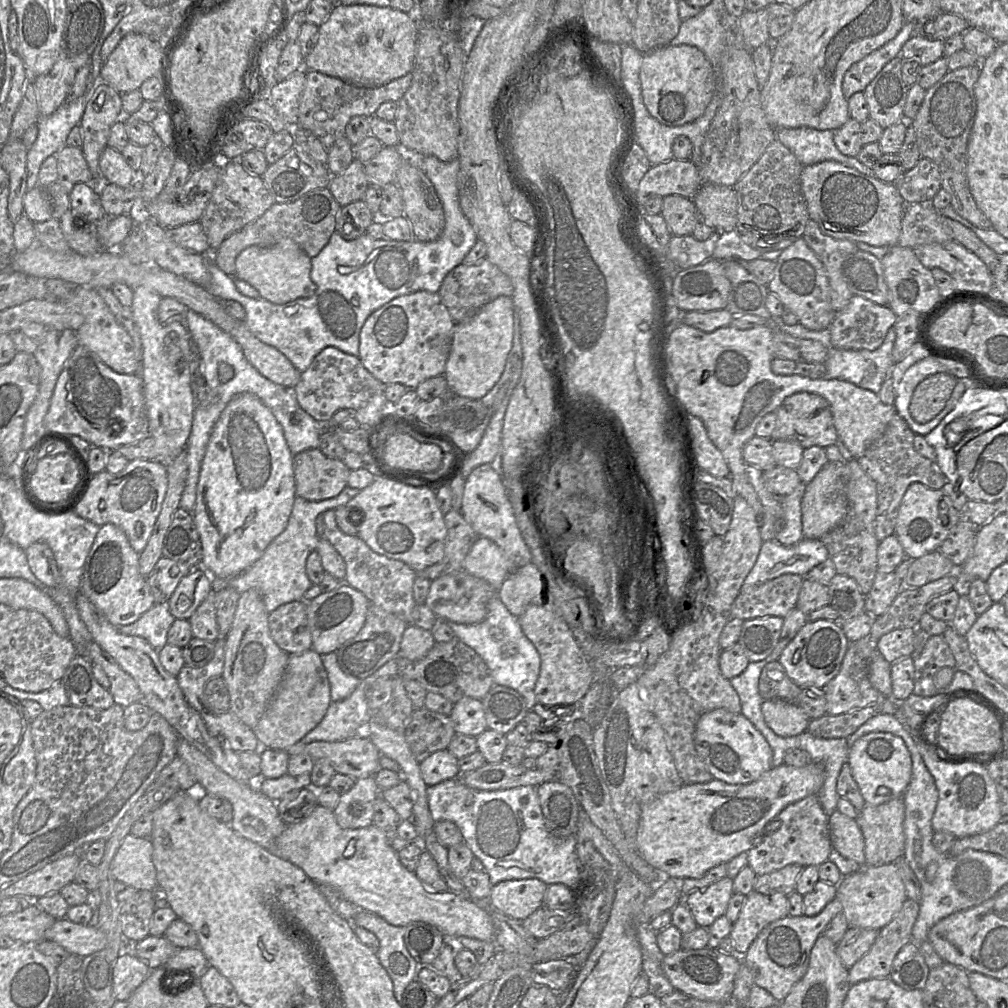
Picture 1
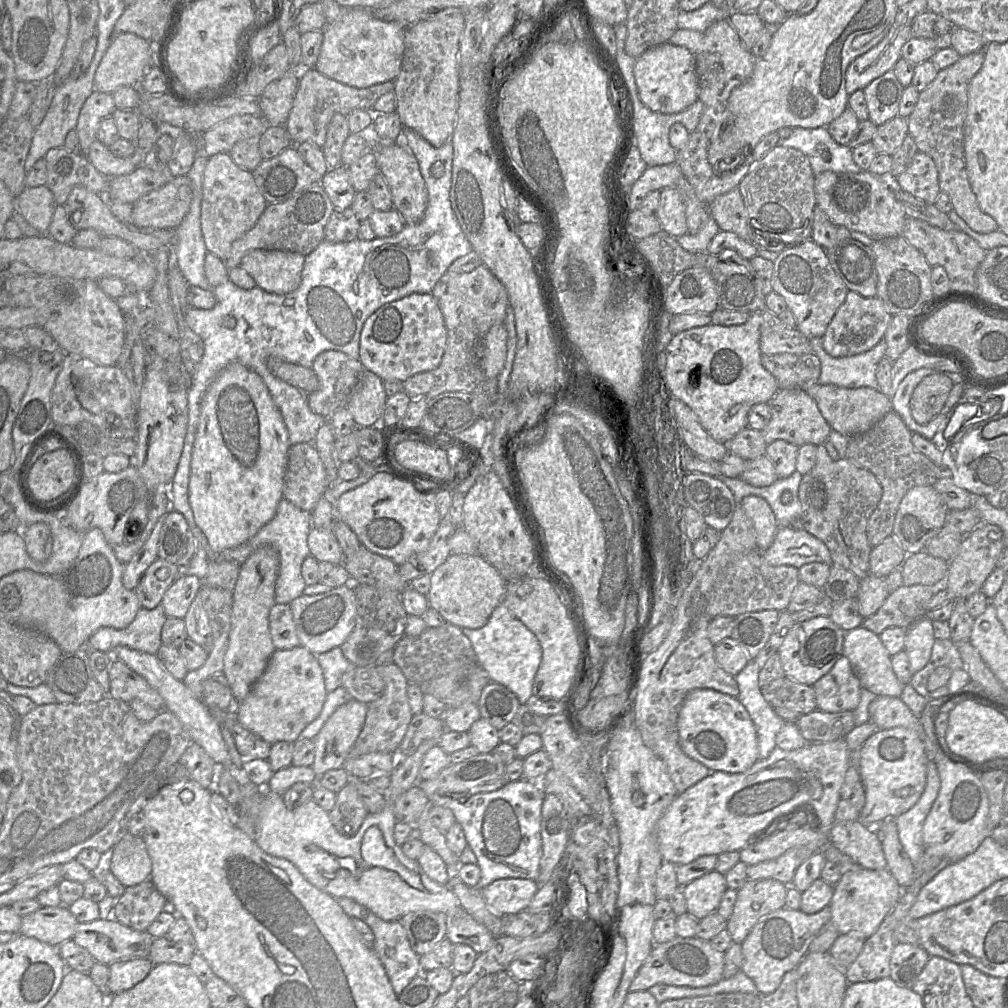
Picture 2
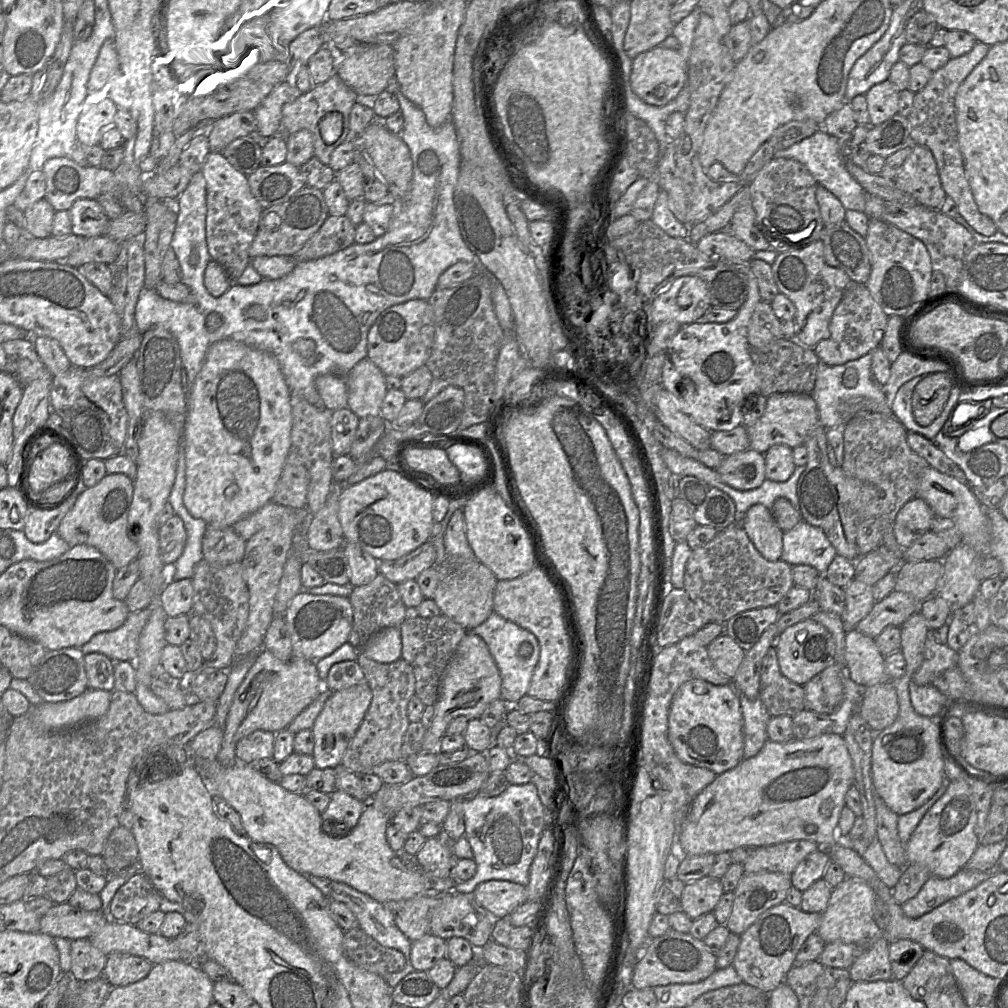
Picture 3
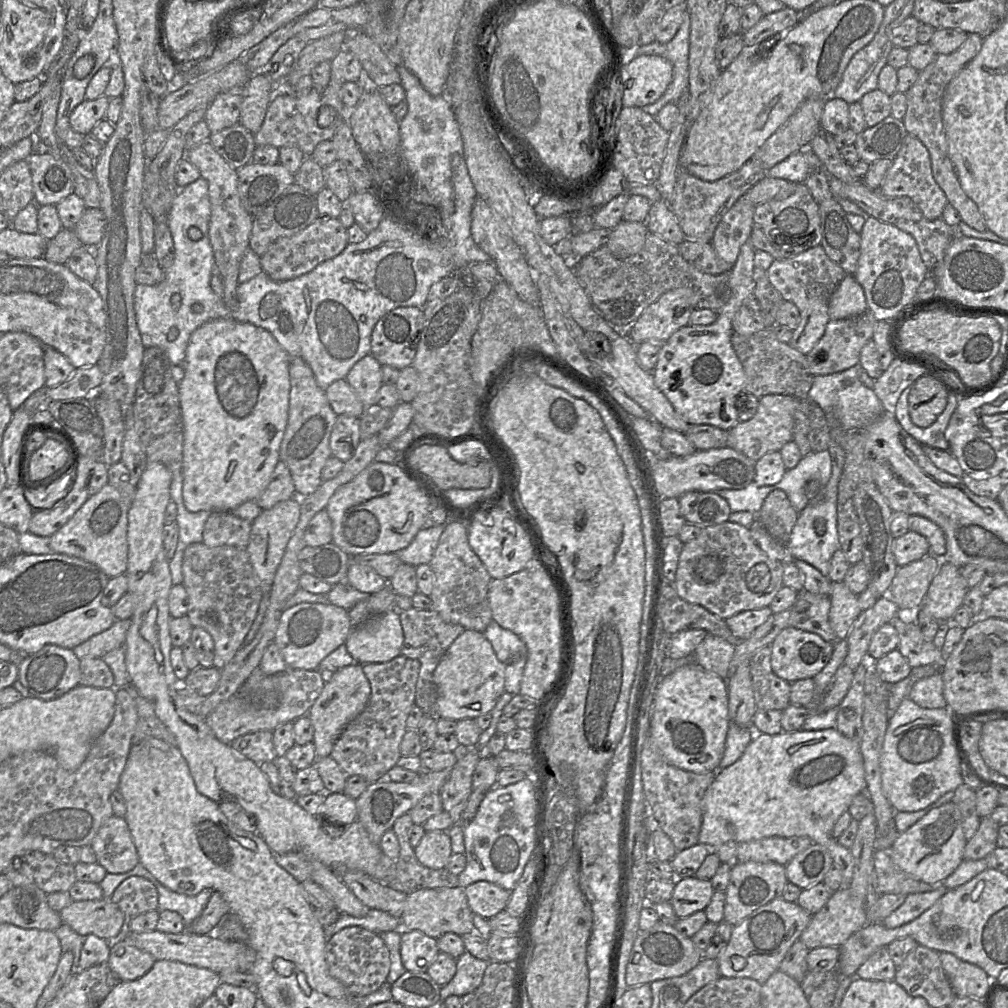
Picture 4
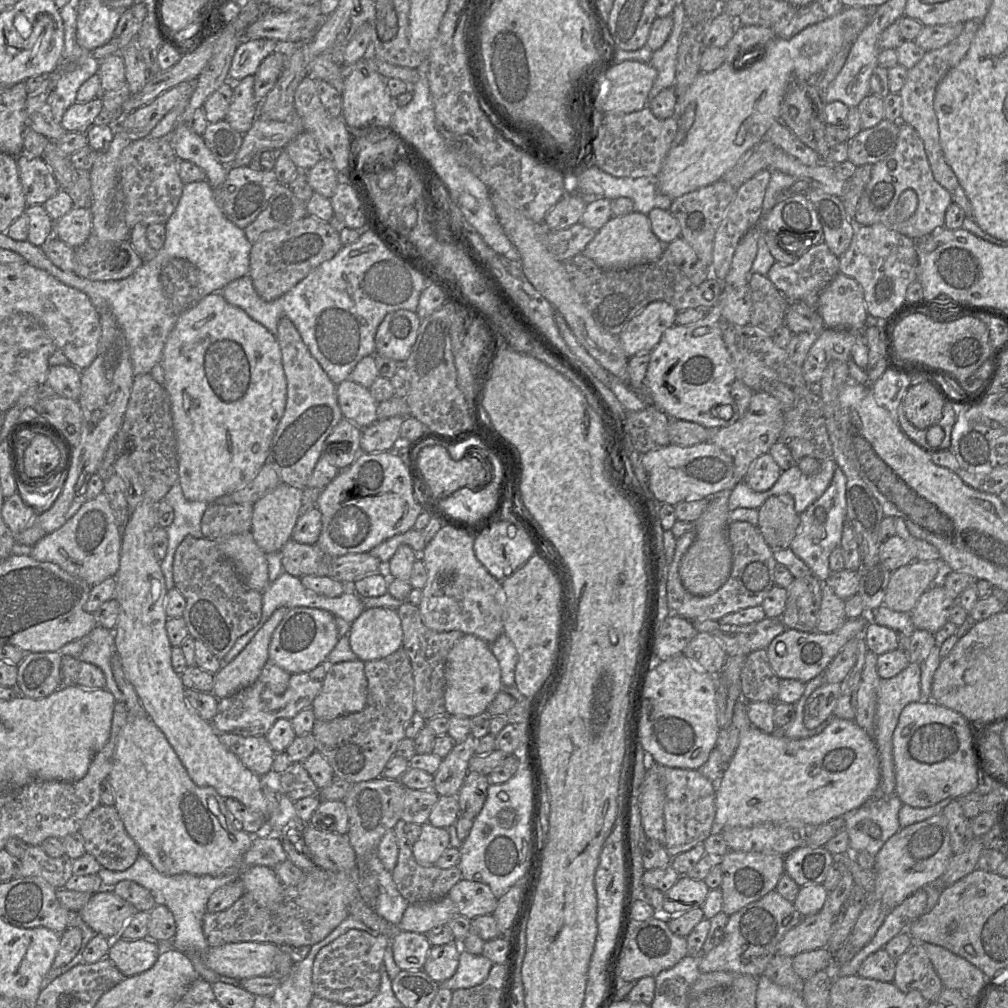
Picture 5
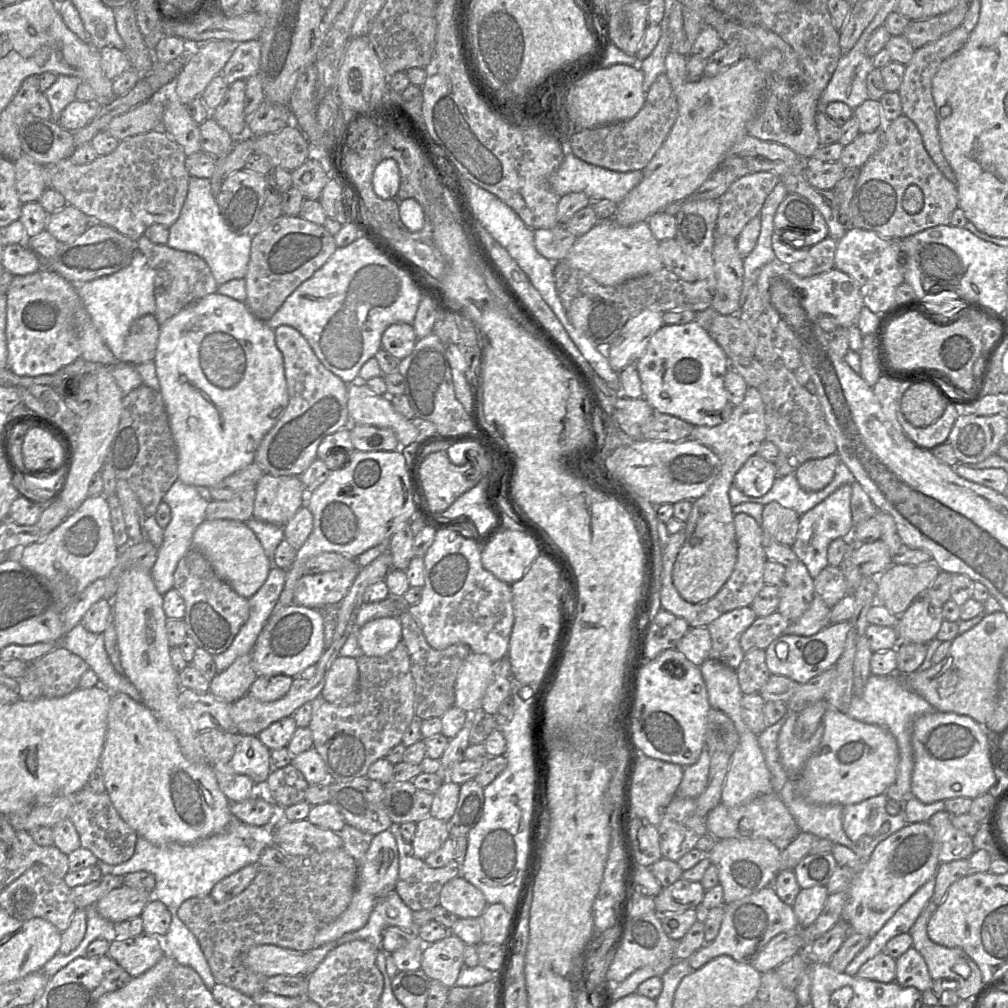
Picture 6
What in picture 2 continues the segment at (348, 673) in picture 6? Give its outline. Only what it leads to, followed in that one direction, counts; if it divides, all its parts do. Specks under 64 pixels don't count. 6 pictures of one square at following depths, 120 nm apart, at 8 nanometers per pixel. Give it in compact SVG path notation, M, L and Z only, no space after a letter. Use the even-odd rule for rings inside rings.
M352 698L328 718L313 739L311 768L315 774L343 767L363 728L366 713L367 704Z

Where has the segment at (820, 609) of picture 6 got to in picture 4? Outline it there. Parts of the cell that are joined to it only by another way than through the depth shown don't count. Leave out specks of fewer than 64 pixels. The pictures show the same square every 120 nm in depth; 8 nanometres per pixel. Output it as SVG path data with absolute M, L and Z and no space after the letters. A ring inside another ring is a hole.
M832 582L829 622L838 640L845 640L862 609L858 595L852 593L844 582Z

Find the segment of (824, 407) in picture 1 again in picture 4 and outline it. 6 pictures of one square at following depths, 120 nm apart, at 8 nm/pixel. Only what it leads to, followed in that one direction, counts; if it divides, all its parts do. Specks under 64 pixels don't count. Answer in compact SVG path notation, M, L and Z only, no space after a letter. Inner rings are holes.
M767 394L759 398L755 415L747 421L739 421L728 430L727 447L733 448L753 461L771 451L779 451L793 439L794 414L801 400L781 394Z

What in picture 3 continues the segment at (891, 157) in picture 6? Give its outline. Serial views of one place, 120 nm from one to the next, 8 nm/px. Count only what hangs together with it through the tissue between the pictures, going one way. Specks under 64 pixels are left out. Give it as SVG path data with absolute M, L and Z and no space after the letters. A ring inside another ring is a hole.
M919 144L912 146L894 182L899 189L928 208L939 209L946 198L935 158L929 148Z

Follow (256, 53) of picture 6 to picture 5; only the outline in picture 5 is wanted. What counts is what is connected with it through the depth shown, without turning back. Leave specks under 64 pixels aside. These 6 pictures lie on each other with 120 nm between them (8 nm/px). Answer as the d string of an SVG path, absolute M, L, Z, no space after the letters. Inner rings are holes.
M272 39L243 40L236 48L225 82L234 89L247 76L254 76L262 61L277 48Z

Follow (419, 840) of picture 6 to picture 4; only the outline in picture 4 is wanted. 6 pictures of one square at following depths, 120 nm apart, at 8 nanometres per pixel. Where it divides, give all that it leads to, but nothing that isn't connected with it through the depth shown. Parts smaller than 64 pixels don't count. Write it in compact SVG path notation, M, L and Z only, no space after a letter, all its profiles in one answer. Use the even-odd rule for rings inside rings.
M425 831L419 844L414 848L418 861L430 869L446 868L451 856L451 839L447 831Z

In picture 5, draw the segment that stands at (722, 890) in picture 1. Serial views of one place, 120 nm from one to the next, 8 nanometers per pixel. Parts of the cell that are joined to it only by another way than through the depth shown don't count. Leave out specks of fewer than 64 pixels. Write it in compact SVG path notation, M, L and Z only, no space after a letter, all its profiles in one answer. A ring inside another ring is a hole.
M679 876L676 883L664 894L663 909L668 914L701 908L710 888L704 880Z

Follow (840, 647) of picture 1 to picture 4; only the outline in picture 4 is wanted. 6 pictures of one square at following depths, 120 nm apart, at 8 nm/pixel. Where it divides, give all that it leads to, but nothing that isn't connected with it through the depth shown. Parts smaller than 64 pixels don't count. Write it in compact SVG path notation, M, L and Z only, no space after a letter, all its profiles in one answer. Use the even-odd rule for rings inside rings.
M784 628L771 643L771 667L788 683L813 678L830 661L834 644L817 634Z

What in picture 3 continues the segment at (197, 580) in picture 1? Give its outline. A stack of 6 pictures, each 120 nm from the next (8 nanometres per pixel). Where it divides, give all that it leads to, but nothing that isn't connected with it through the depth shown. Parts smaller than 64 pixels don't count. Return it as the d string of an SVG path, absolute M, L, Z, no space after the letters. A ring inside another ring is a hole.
M185 578L168 583L160 595L161 604L169 617L190 615L193 609L192 580Z

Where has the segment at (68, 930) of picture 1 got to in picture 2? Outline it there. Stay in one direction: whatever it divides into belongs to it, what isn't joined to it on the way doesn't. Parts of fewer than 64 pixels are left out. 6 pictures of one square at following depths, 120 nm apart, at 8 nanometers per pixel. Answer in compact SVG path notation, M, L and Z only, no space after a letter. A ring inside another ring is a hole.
M112 916L79 923L72 937L77 945L85 948L92 955L95 962L106 965L118 960L148 958L153 939L146 931L137 931L126 927Z

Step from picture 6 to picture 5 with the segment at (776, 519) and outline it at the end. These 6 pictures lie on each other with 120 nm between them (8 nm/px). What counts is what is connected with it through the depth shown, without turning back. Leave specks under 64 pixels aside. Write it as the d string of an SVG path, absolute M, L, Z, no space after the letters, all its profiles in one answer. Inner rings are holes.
M790 494L770 496L758 509L757 528L772 549L789 548L799 523Z

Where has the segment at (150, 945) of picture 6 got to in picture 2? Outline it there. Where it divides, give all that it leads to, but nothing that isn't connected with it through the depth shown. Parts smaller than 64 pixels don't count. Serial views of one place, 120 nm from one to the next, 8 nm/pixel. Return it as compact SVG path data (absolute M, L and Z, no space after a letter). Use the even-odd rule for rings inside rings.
M133 958L112 962L108 967L109 978L106 984L106 993L112 996L129 990L141 982L153 964L148 958Z

